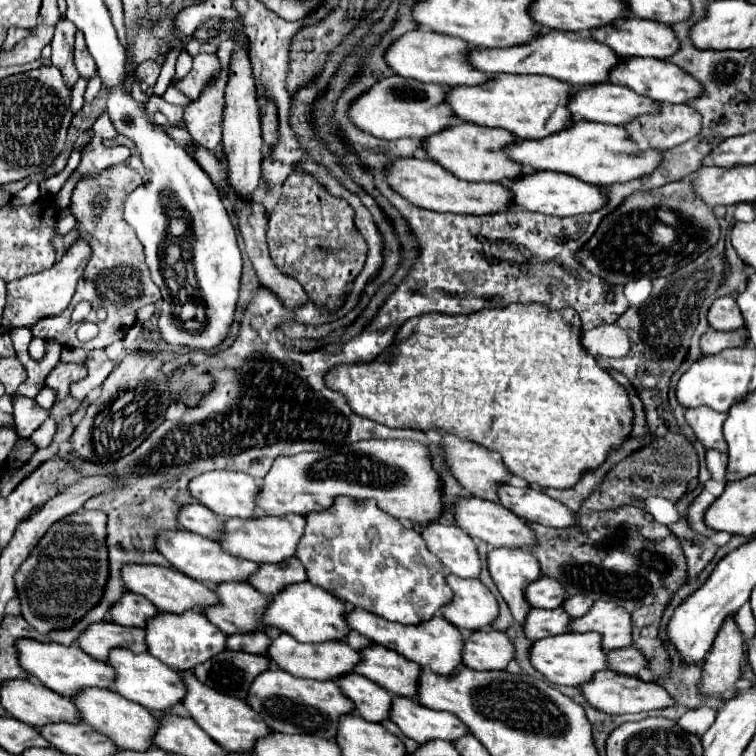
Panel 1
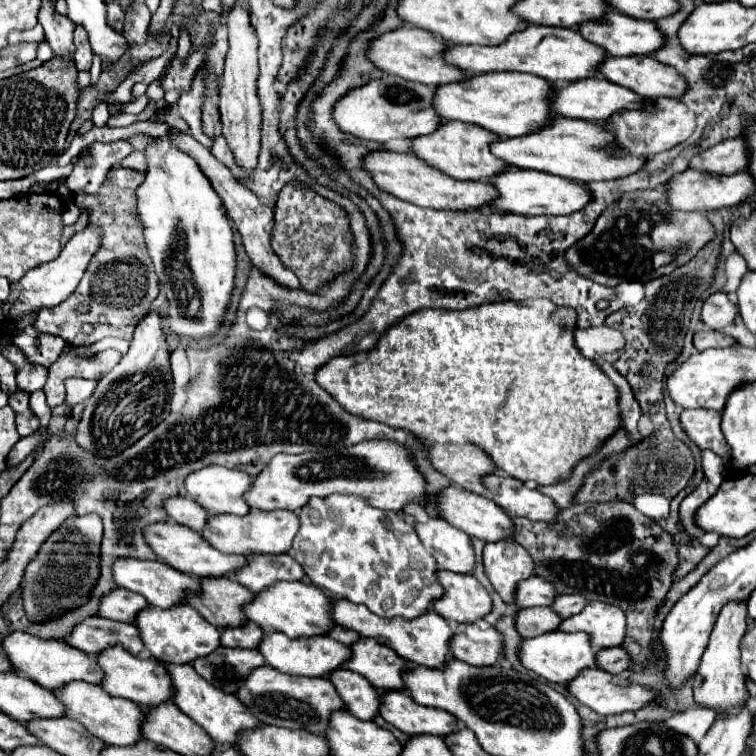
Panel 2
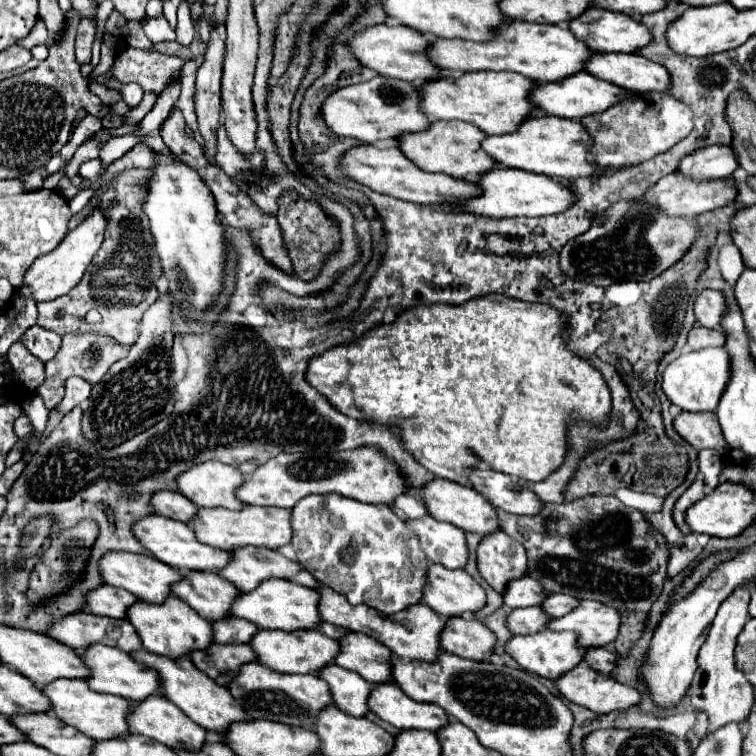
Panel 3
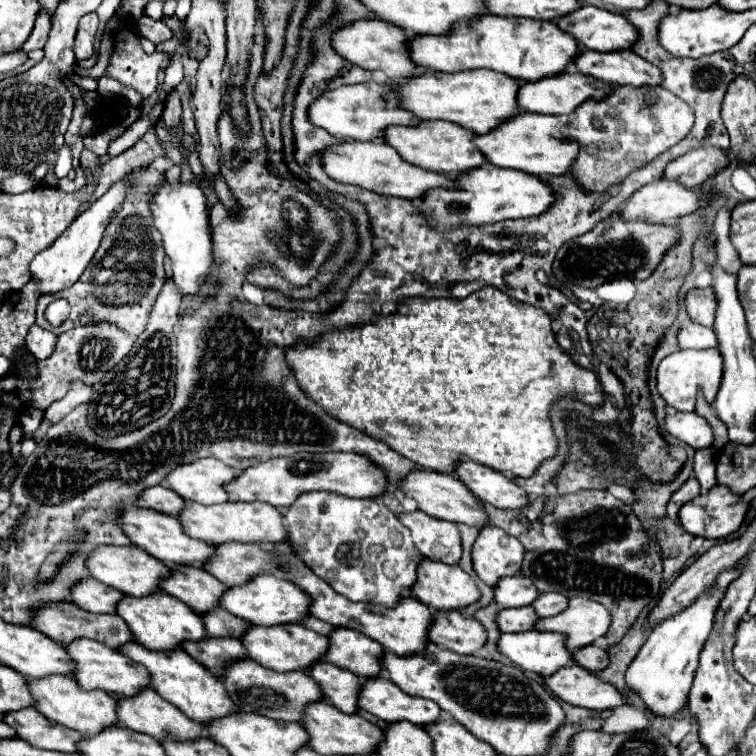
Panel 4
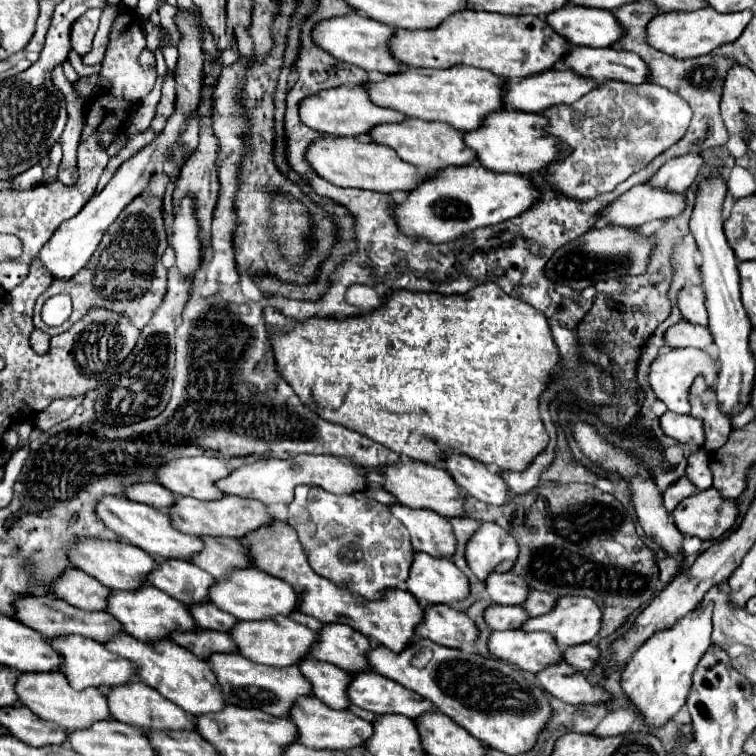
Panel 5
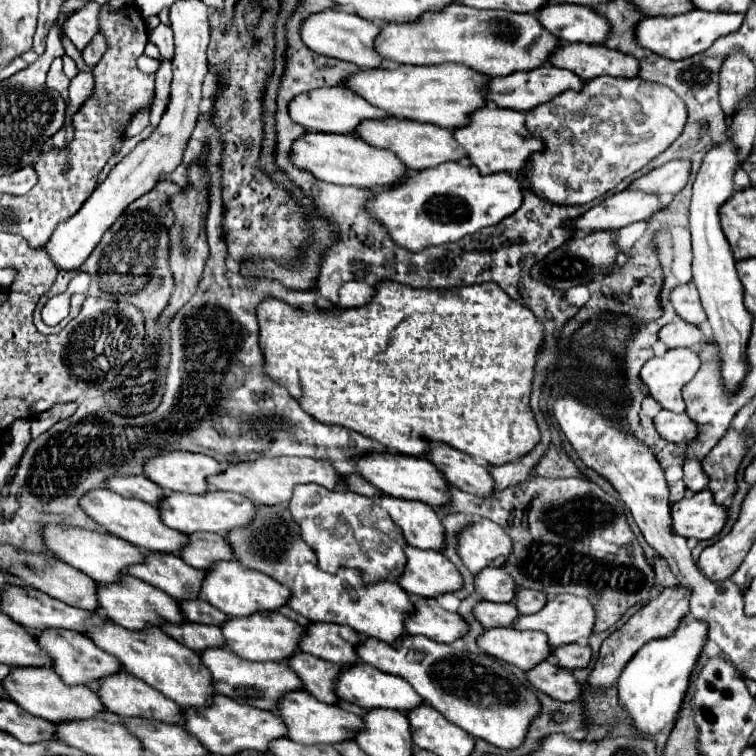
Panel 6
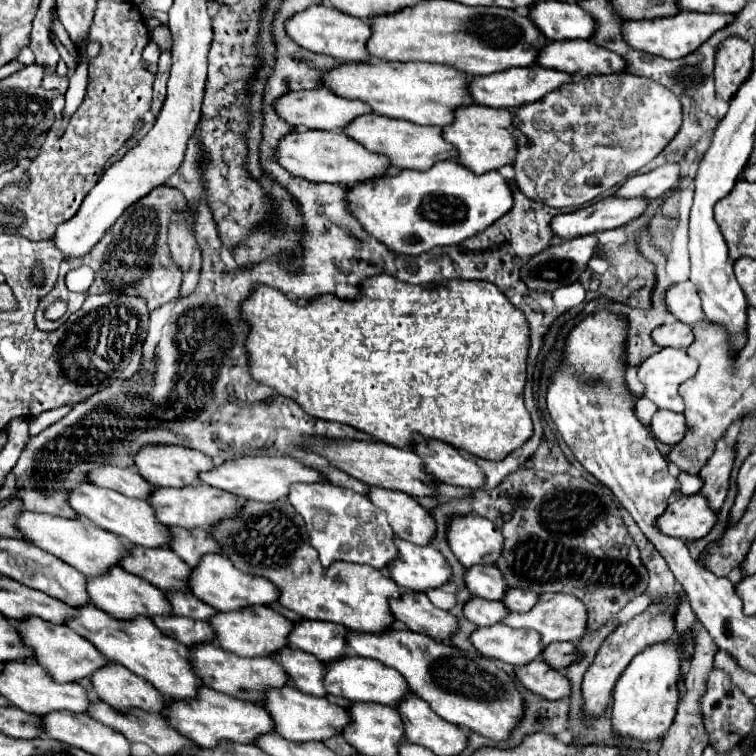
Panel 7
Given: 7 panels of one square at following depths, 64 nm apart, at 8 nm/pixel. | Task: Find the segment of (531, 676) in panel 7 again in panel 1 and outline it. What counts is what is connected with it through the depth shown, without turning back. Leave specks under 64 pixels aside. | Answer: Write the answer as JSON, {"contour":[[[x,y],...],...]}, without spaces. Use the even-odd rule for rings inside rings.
{"contour":[[[602,670],[596,672],[588,682],[578,686],[580,694],[586,698],[590,706],[594,706],[600,712],[606,714],[628,714],[628,712],[644,712],[644,710],[656,710],[656,708],[666,708],[672,706],[674,700],[670,694],[658,686],[656,682],[644,682],[636,676],[626,676],[626,674],[616,674],[612,670]]]}

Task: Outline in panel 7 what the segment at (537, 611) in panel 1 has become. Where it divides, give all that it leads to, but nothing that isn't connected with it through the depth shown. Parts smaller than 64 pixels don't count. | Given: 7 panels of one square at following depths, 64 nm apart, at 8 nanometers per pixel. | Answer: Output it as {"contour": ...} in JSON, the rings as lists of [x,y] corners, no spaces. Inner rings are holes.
{"contour":[[[470,598],[464,604],[464,616],[476,624],[476,626],[492,626],[500,622],[500,616],[506,616],[508,610],[504,604],[496,600],[484,600],[484,598]]]}

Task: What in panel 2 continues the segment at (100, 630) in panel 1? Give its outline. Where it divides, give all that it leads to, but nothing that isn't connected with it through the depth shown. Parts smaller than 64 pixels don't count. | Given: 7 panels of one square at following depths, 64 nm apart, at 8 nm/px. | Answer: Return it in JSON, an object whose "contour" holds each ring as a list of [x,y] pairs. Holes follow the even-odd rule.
{"contour":[[[88,616],[80,624],[76,624],[64,638],[64,642],[92,656],[102,648],[116,644],[124,646],[130,654],[140,654],[140,650],[144,650],[144,644],[140,646],[140,632],[138,628],[134,628],[134,624],[116,622],[100,616]]]}

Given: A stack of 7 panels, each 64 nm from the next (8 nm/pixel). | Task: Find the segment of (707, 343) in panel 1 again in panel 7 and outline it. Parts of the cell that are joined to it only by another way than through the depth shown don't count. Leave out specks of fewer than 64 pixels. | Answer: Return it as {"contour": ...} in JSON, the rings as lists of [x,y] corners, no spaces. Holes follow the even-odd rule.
{"contour":[[[672,322],[672,324],[664,324],[658,326],[652,332],[652,340],[656,346],[672,346],[672,348],[688,348],[694,340],[692,336],[692,328],[688,324],[682,322]]]}

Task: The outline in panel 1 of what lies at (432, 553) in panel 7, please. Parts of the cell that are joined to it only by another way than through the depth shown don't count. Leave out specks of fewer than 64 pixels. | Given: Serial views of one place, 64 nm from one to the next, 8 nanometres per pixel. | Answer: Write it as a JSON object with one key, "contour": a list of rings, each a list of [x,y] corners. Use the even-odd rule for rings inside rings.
{"contour":[[[454,574],[446,576],[448,586],[454,592],[450,604],[440,608],[442,616],[458,626],[460,630],[478,630],[490,626],[498,616],[498,604],[492,592],[478,578],[458,578]]]}

